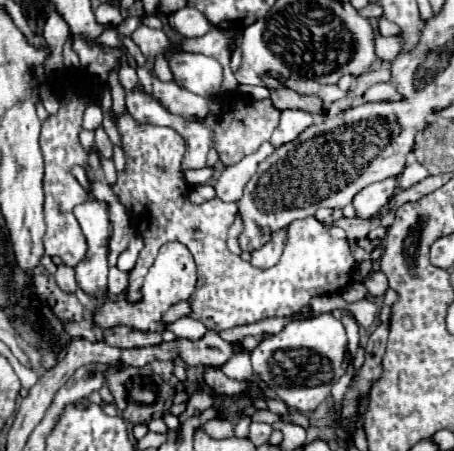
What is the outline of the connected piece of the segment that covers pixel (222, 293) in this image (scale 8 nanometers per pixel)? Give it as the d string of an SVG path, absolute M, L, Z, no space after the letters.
M124 113L124 117L116 121L116 127L120 131L124 153L126 153L126 171L118 175L118 181L116 181L116 185L112 185L112 189L120 197L124 207L132 213L132 223L144 239L144 249L140 251L140 257L138 257L134 269L130 271L130 289L128 289L130 301L140 299L142 279L144 279L148 267L154 263L158 249L168 241L184 243L190 249L190 253L194 255L194 261L198 267L198 283L196 283L194 295L188 299L188 303L192 305L190 317L202 321L208 329L214 329L214 331L230 329L236 325L250 325L250 323L258 323L258 321L264 321L270 317L290 317L296 311L300 311L300 307L304 307L312 297L340 293L350 283L356 261L352 257L348 241L332 239L328 229L324 229L324 225L316 217L298 219L288 225L288 241L286 241L280 261L274 267L258 269L258 267L250 265L248 261L242 261L238 255L234 255L226 247L226 231L234 221L236 203L224 203L220 199L212 199L202 205L192 205L188 201L186 179L180 169L180 161L184 155L184 139L170 127L138 123L128 113Z

